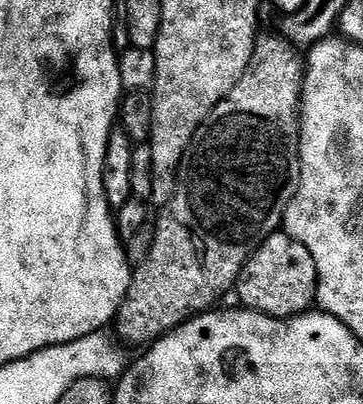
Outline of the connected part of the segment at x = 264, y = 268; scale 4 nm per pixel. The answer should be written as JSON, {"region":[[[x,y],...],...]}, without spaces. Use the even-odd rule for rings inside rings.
{"region":[[[276,231],[261,243],[258,244],[257,255],[248,258],[239,272],[237,291],[239,287],[239,299],[243,302],[240,304],[248,311],[275,321],[294,319],[312,310],[309,301],[313,296],[315,271],[306,249],[294,243],[282,231]]]}

